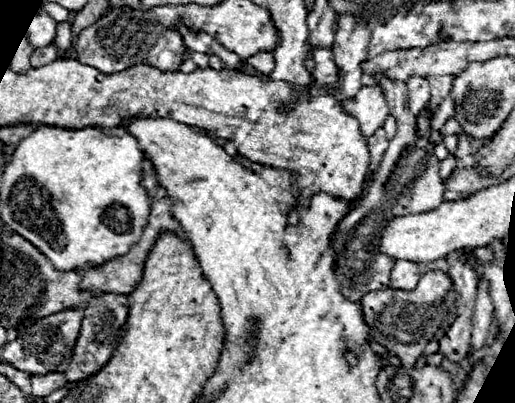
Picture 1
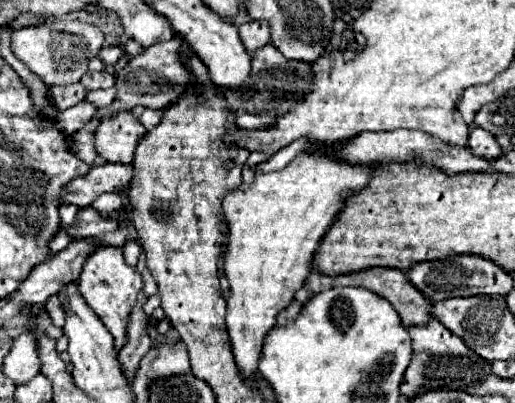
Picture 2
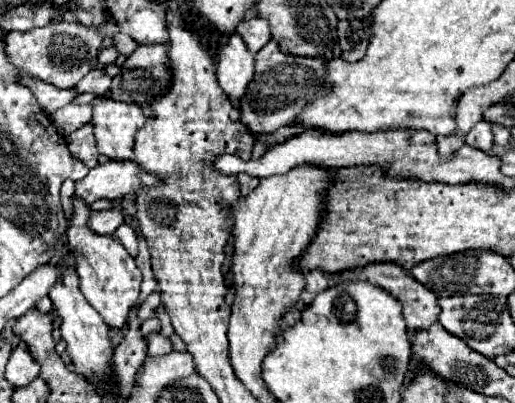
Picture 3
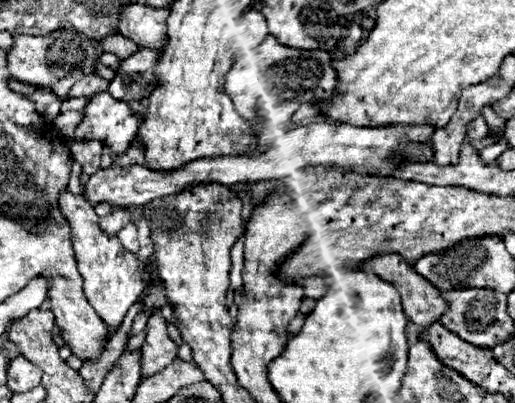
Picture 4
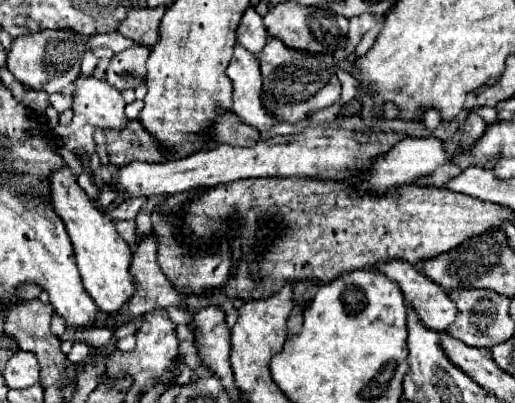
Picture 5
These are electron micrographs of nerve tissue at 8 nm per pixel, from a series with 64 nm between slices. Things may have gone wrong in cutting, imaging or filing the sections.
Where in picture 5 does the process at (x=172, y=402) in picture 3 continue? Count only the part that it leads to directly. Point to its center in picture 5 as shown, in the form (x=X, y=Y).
(x=208, y=398)

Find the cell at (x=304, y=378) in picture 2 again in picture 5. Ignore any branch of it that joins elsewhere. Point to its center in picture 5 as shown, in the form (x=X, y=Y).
(x=349, y=362)

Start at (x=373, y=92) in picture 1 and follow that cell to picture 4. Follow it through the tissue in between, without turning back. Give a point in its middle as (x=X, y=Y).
(x=108, y=120)

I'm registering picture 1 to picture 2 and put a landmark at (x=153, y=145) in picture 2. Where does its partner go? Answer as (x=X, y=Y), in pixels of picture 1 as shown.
(x=356, y=135)

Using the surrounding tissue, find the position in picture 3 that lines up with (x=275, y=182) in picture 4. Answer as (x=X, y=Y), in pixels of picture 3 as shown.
(x=272, y=178)

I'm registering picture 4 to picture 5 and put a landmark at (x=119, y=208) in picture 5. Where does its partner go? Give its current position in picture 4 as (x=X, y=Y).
(x=121, y=212)

